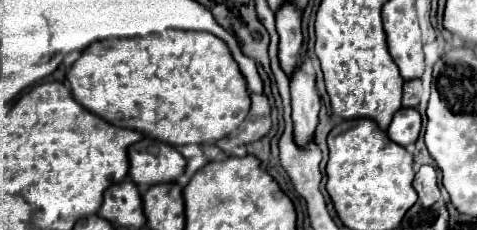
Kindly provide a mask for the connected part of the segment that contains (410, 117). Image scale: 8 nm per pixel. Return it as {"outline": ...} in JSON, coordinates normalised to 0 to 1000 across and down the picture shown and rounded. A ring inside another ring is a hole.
{"outline":[[[841,470],[828,487],[816,548],[816,600],[841,635],[866,626],[883,565],[883,496],[870,470]]]}

